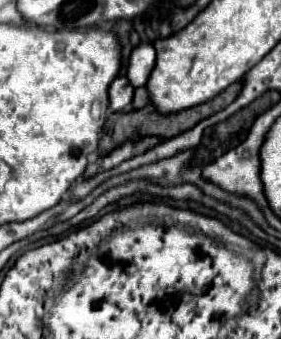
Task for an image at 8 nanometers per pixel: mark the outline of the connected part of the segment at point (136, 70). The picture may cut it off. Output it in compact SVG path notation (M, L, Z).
M148 38L142 40L140 46L136 46L130 52L126 78L130 80L130 84L134 88L140 88L140 86L146 84L146 78L150 76L150 70L154 68L154 60L156 60L156 52L154 52L154 46Z

